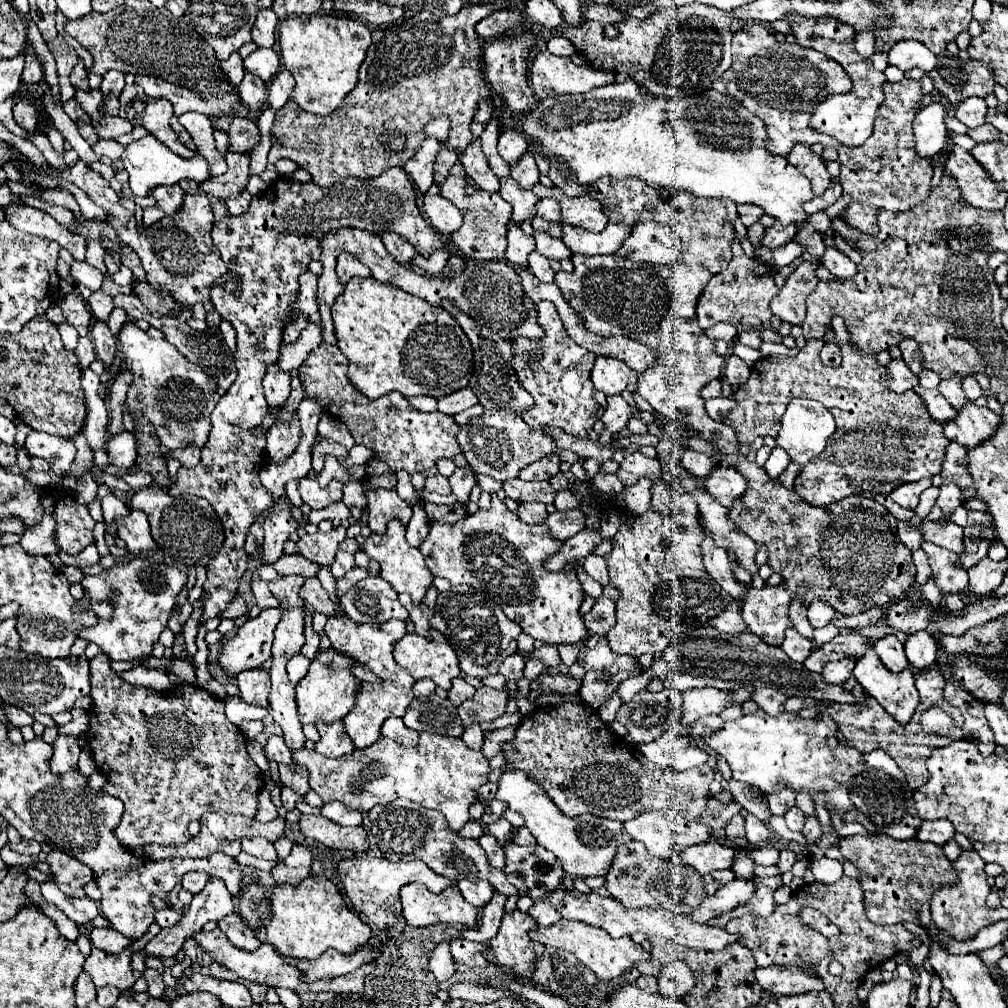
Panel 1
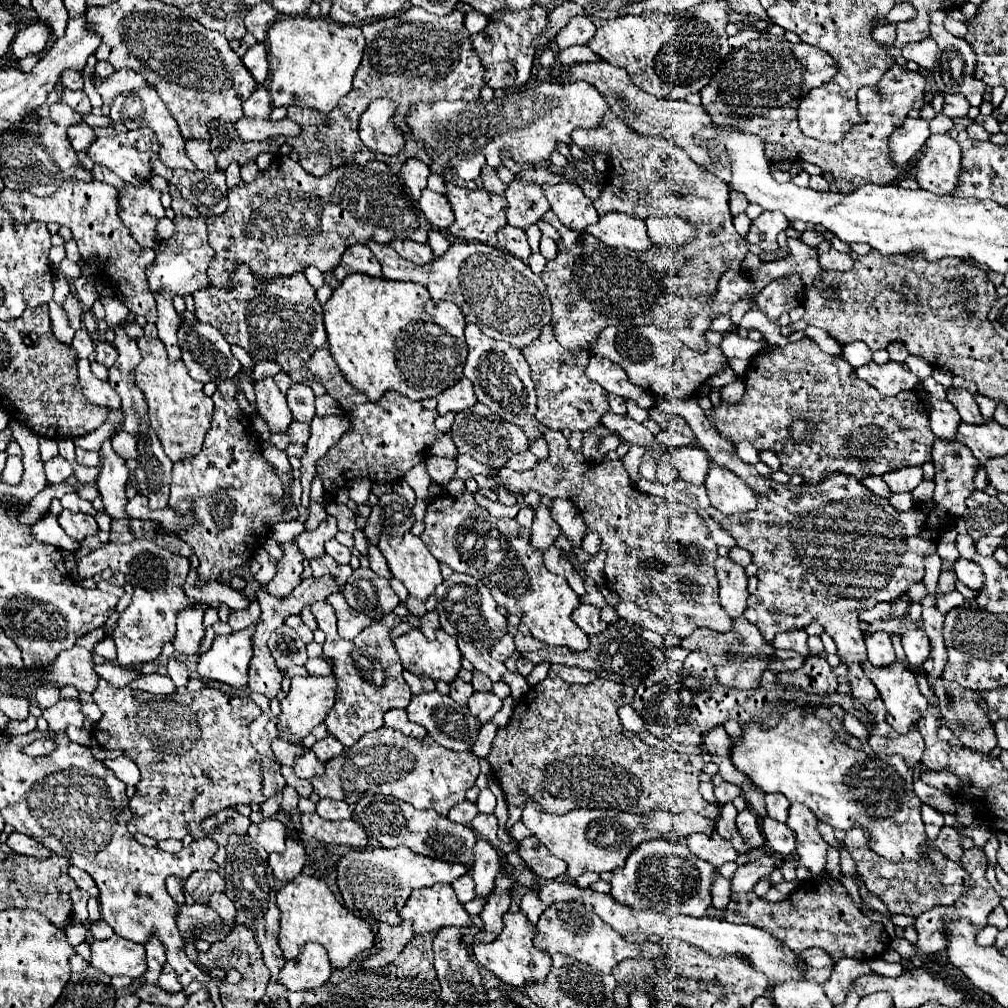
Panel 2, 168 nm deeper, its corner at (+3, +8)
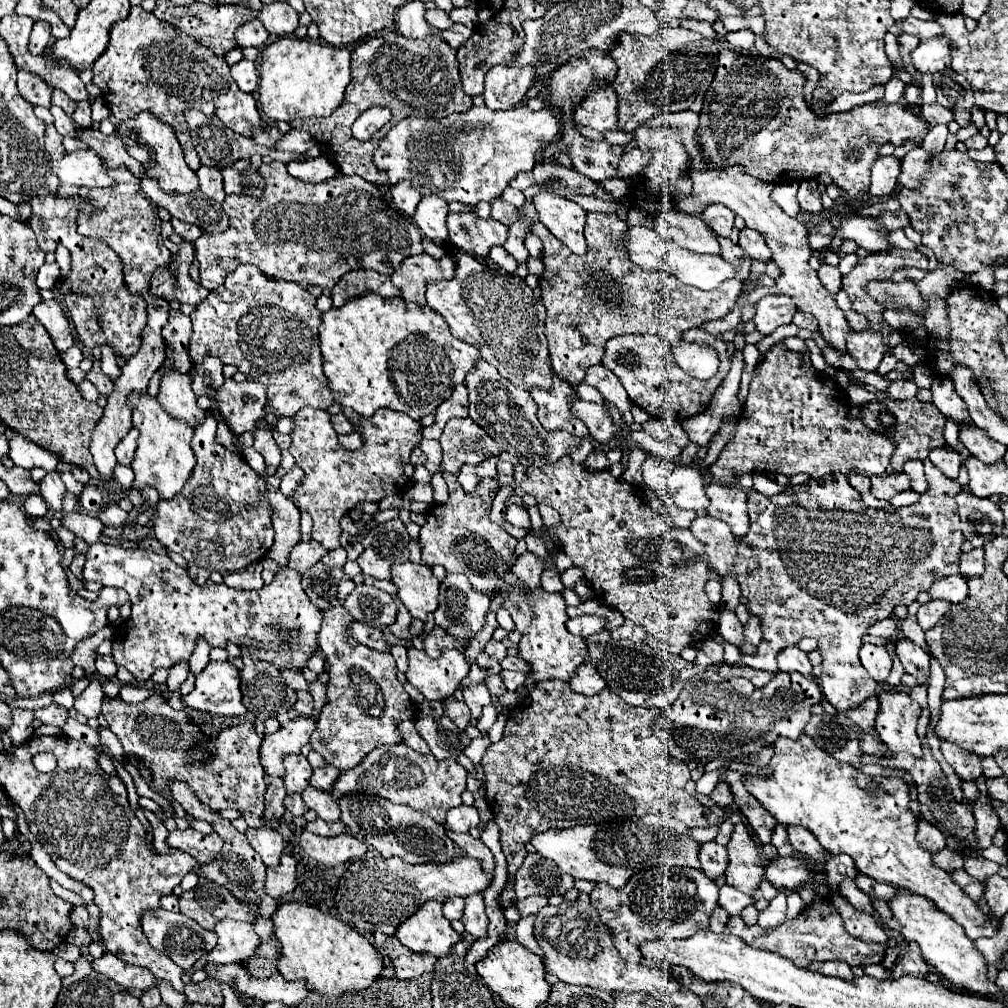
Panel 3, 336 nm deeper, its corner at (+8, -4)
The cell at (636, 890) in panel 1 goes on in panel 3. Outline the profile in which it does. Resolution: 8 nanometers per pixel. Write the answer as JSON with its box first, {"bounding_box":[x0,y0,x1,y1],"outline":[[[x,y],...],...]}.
{"bounding_box":[590,867,718,963],"outline":[[[658,867],[636,873],[622,889],[598,883],[590,893],[590,903],[614,935],[614,947],[628,963],[640,963],[640,945],[654,939],[688,939],[696,931],[708,929],[710,913],[718,903],[718,887],[702,871],[690,867]]]}

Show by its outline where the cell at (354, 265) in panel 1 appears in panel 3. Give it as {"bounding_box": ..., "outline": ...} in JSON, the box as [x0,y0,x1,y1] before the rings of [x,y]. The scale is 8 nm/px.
{"bounding_box":[332,269,400,307],"outline":[[[358,269],[346,273],[332,289],[332,307],[342,307],[354,297],[362,297],[366,293],[378,293],[382,297],[400,297],[400,291],[392,285],[390,275],[382,275],[370,269]]]}

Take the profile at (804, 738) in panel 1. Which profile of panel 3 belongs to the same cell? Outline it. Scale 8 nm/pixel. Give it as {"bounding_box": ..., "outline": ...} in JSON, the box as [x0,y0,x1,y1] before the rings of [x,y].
{"bounding_box":[744,735,998,940],"outline":[[[806,735],[798,741],[778,739],[774,751],[770,761],[772,775],[746,775],[744,783],[778,823],[806,827],[818,837],[824,849],[830,853],[848,853],[854,859],[854,867],[874,881],[928,897],[936,909],[960,923],[971,940],[996,935],[998,925],[994,925],[994,915],[984,913],[978,903],[954,883],[948,871],[932,863],[932,853],[916,841],[918,821],[908,807],[906,781],[898,777],[884,777],[884,783],[872,781],[862,771],[822,753]]]}

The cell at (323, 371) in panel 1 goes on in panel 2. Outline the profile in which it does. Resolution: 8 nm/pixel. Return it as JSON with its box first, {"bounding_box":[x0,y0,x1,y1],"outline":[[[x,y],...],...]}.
{"bounding_box":[303,345,443,491],"outline":[[[327,345],[319,347],[303,367],[317,377],[331,397],[339,401],[342,413],[351,421],[351,427],[341,437],[341,441],[317,461],[317,471],[327,491],[339,489],[351,477],[369,477],[371,481],[397,481],[427,457],[429,445],[443,437],[443,433],[435,427],[439,413],[427,411],[421,403],[415,403],[397,391],[387,391],[377,403],[371,403],[361,391],[357,391],[343,379]]]}

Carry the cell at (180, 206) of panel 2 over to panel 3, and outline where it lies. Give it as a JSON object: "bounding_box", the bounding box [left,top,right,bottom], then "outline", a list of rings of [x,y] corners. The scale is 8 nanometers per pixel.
{"bounding_box":[170,219,202,243],"outline":[[[172,219],[170,223],[172,223],[172,227],[174,227],[174,233],[176,233],[176,235],[180,235],[184,241],[194,243],[194,241],[196,241],[196,239],[202,235],[202,229],[200,229],[198,225],[182,223],[182,221],[178,221],[178,219]]]}

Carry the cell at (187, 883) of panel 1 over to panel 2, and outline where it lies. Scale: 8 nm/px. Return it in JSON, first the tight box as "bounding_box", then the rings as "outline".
{"bounding_box":[185,871,225,903],"outline":[[[193,871],[185,879],[185,891],[197,903],[207,903],[207,897],[211,893],[223,893],[225,891],[225,881],[217,871]]]}

